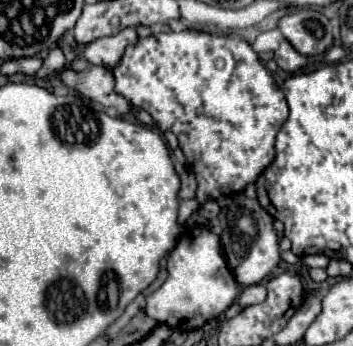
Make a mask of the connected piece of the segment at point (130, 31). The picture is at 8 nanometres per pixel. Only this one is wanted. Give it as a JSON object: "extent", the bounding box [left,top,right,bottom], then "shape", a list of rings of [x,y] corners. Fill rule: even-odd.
{"extent":[75,28,139,68],"shape":[[[125,28],[123,32],[119,32],[117,36],[109,36],[109,38],[99,38],[87,46],[83,46],[81,50],[75,48],[75,52],[81,52],[81,56],[89,62],[89,64],[97,64],[97,66],[105,66],[105,68],[115,68],[121,62],[121,56],[125,52],[125,48],[129,44],[137,44],[139,36],[135,32],[135,28]]]}

